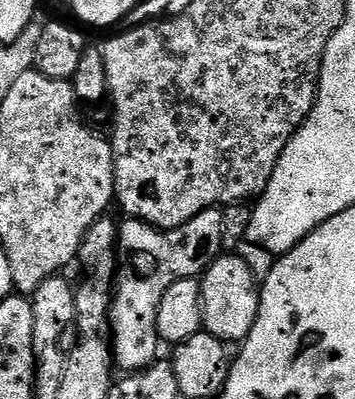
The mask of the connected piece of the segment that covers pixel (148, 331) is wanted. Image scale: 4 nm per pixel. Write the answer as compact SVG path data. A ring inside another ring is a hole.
M215 207L188 219L175 229L155 229L146 223L133 227L134 234L120 245L120 264L112 290L110 324L112 326L112 357L122 371L141 371L159 360L158 324L156 315L164 293L172 283L189 277L201 278L210 264L223 256L223 210Z

